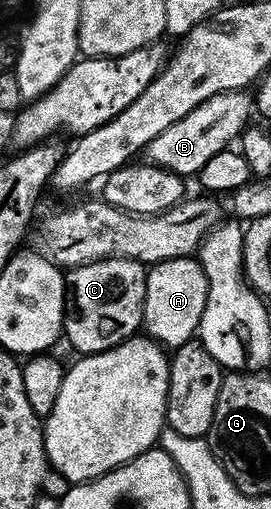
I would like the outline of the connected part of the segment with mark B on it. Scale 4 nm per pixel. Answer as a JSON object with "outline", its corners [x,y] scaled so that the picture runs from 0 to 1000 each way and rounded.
{"outline":[[[852,177],[804,189],[775,189],[775,196],[731,204],[731,212],[686,220],[672,236],[642,236],[642,244],[627,244],[613,259],[583,259],[583,267],[554,275],[539,289],[542,316],[668,346],[734,344],[775,306],[804,306],[804,299],[845,293],[882,273],[919,246],[915,230],[934,230],[934,224],[934,187],[900,177]]]}

